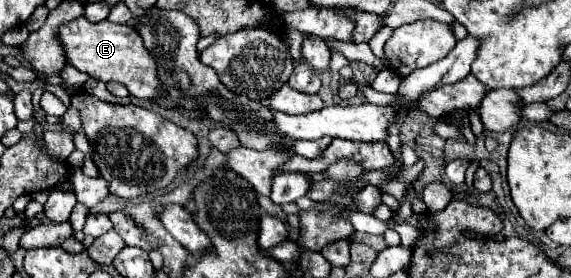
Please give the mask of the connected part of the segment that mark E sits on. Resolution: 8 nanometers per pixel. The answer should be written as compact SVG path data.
M79 16L57 30L57 38L65 52L65 62L75 66L81 72L87 72L89 76L103 80L103 82L119 82L123 84L131 96L149 100L155 96L161 96L161 82L157 80L155 62L145 50L139 34L127 26L127 24L113 24L109 20L103 22L89 22L85 16Z

